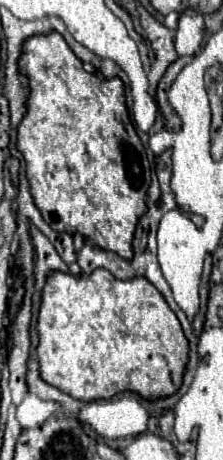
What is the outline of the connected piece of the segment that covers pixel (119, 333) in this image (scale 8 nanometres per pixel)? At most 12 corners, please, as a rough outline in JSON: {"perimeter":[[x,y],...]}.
{"perimeter":[[51,271],[41,379],[173,395],[187,339],[145,277]]}

